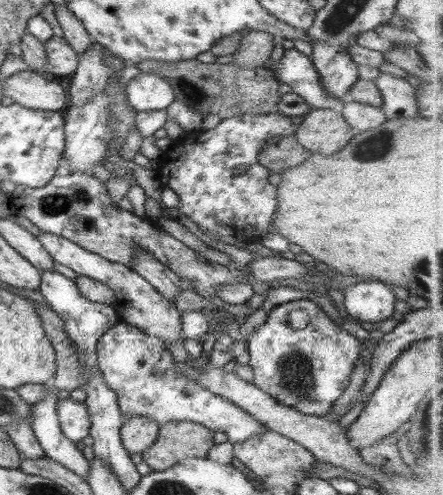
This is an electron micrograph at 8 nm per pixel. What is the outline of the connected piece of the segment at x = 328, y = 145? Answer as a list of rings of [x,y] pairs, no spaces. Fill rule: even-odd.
[[[311,109],[295,131],[295,140],[312,153],[330,155],[339,152],[357,132],[332,109]]]

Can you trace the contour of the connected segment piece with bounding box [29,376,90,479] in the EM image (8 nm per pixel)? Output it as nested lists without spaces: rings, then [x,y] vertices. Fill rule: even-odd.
[[[52,376],[41,384],[46,388],[46,396],[35,405],[31,405],[32,416],[29,422],[33,437],[41,446],[44,456],[85,479],[89,474],[90,462],[85,459],[84,453],[66,440],[61,433],[56,416],[58,390],[52,386]]]

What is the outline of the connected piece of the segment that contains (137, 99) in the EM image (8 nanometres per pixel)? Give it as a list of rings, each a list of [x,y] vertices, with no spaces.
[[[140,72],[127,82],[124,92],[135,111],[163,110],[174,100],[170,84],[159,75]]]

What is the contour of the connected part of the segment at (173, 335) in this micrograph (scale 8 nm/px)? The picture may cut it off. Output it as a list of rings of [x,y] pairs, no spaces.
[[[40,231],[36,238],[55,262],[71,268],[79,276],[93,278],[93,280],[97,280],[97,282],[107,286],[107,288],[111,288],[114,294],[112,306],[115,310],[117,321],[128,323],[129,326],[135,326],[135,328],[145,334],[149,334],[149,336],[161,338],[173,360],[177,360],[180,363],[188,359],[187,351],[183,347],[184,340],[179,337],[181,322],[180,314],[175,309],[175,305],[167,302],[161,294],[155,292],[153,286],[143,280],[130,267],[117,262],[109,262],[109,260],[101,258],[98,254],[86,251],[66,238],[58,237],[56,234],[51,234],[47,231]]]

